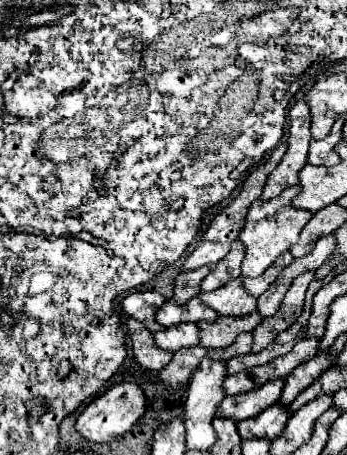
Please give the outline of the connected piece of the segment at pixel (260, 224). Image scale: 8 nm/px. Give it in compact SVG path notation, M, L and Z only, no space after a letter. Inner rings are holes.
M294 185L286 191L282 191L278 197L268 199L268 201L254 201L248 213L248 221L240 233L240 241L246 247L246 259L242 263L242 275L244 277L258 277L262 275L284 251L288 251L296 241L300 231L304 229L304 225L310 221L310 217L314 215L312 211L306 209L298 209L292 207L292 199L294 195L298 195L300 187Z

